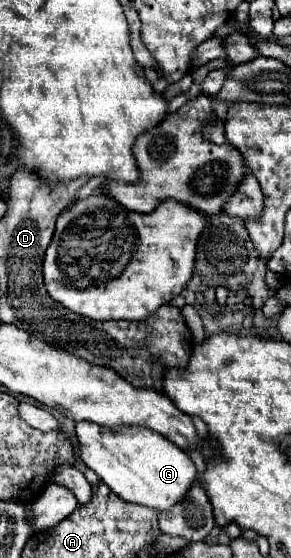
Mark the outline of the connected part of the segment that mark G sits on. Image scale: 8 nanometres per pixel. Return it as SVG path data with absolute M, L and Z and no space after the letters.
M79 421L75 433L83 463L95 471L115 495L129 503L159 511L171 509L197 479L197 469L189 455L177 449L169 439L161 439L155 431L145 431L145 427L117 427L117 431L111 431L89 421Z

